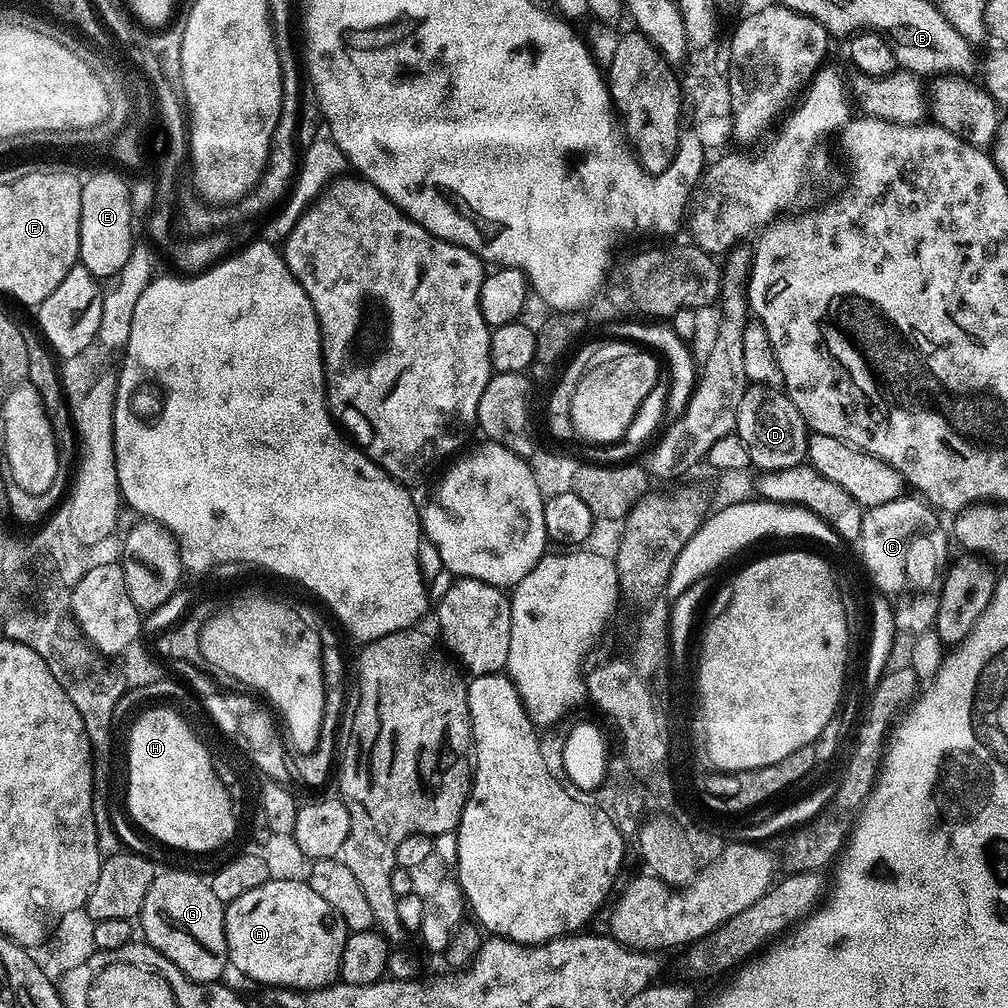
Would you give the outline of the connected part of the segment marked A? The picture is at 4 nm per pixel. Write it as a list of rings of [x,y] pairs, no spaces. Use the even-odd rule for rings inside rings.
[[[267,881],[227,904],[224,918],[228,963],[254,983],[311,990],[339,977],[348,927],[305,881]]]

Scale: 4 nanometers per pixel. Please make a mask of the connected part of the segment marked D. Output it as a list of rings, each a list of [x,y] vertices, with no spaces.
[[[764,384],[749,386],[738,406],[734,432],[746,446],[749,465],[753,469],[760,468],[761,473],[778,472],[805,463],[810,429],[798,406],[794,406],[787,392],[781,389],[767,388]]]

